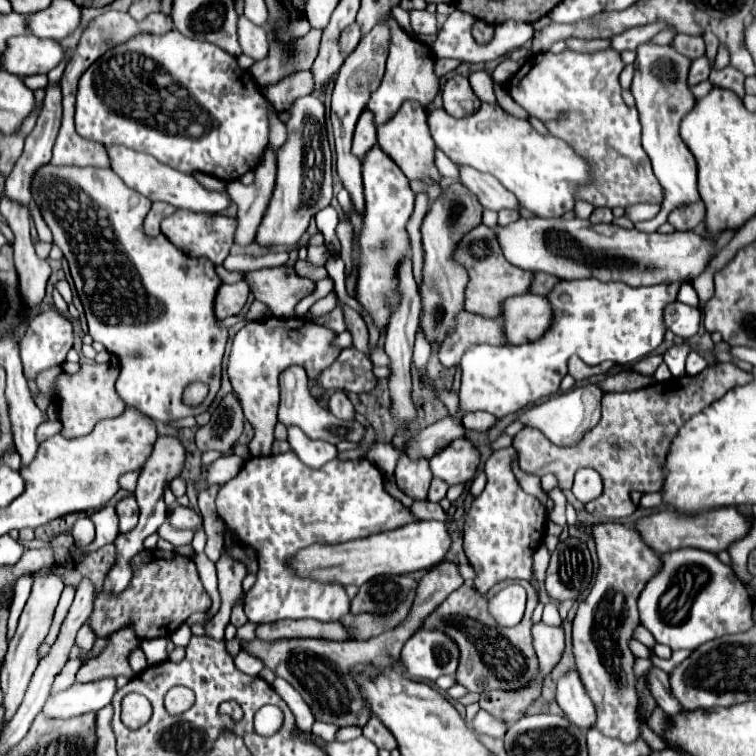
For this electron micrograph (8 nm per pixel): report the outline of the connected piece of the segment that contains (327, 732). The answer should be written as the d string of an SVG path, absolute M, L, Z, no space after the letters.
M315 721L315 725L313 725L313 733L323 737L325 741L335 741L337 731L339 731L337 725L329 725L329 723L323 723L323 721Z

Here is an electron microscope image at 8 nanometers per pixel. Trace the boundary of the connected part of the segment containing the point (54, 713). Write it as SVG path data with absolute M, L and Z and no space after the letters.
M101 679L95 683L75 683L47 699L41 713L51 719L69 719L83 713L97 713L111 703L115 695L115 679Z

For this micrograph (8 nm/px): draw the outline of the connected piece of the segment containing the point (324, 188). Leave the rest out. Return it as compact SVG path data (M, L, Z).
M309 95L293 101L287 109L289 119L287 139L277 151L277 183L269 203L269 209L257 229L257 243L271 245L297 245L307 231L309 219L331 203L331 149L325 131L325 105L319 97Z

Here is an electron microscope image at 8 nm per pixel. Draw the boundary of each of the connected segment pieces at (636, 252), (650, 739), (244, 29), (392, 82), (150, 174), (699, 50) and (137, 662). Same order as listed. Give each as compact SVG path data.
M519 219L515 223L509 223L505 227L495 225L493 231L497 231L497 241L501 243L501 251L505 259L525 271L543 271L549 275L555 275L559 279L585 279L595 277L599 281L623 281L631 287L641 285L657 285L657 283L673 283L673 281L693 281L699 277L707 263L711 261L713 253L713 241L707 237L695 235L693 231L687 233L641 233L637 229L623 229L613 223L609 225L593 225L583 219Z
M646 722L640 728L640 737L644 739L653 750L662 751L668 748L665 741L653 732Z
M239 17L237 23L237 37L241 43L241 51L255 61L261 61L267 57L269 51L269 41L267 41L267 31L263 27L255 27L249 19Z
M391 15L383 17L383 21L389 21L389 25L391 25L391 45L389 45L385 77L383 77L379 89L371 95L369 105L367 105L375 115L375 125L389 121L405 101L417 101L423 105L423 109L427 109L427 105L431 105L439 93L439 77L433 71L433 67L435 67L433 49L429 45L419 43L413 37L409 37Z
M121 145L107 147L107 153L109 153L109 161L111 161L111 171L115 171L127 187L131 187L133 191L139 191L141 195L145 195L151 201L165 201L179 209L203 211L203 213L219 213L219 211L227 209L231 203L231 197L227 193L207 191L193 179L193 175L175 171L175 169L159 163L151 155L145 155L145 153L139 153L139 151L121 147Z
M679 33L671 45L673 45L679 53L683 53L685 57L689 57L689 59L697 59L697 57L703 57L703 55L705 55L703 37L689 37L689 35Z
M135 649L135 651L131 651L131 653L129 653L129 665L131 665L131 669L133 669L135 673L145 671L147 661L145 661L145 655L143 655L143 651L141 651L141 649Z

